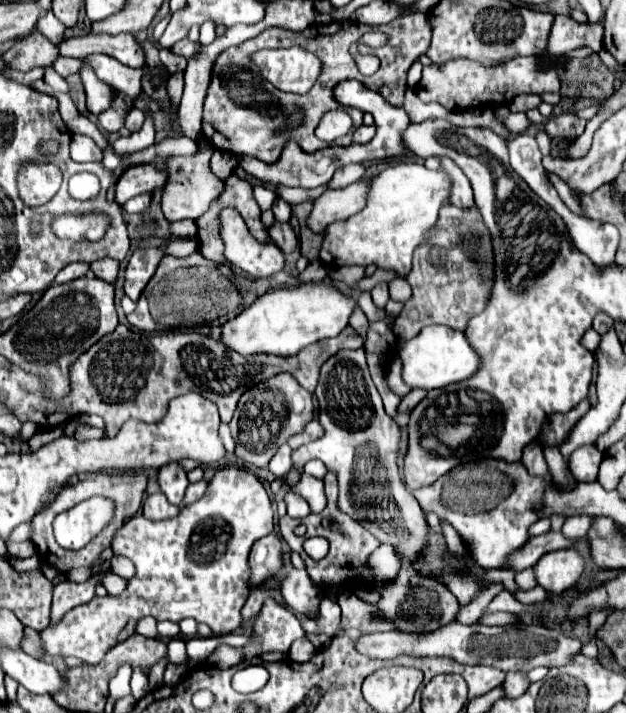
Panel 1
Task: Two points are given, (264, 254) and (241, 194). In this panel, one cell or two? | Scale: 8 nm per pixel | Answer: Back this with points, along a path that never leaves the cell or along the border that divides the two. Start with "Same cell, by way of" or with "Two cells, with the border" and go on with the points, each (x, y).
Two cells, with the border (222, 209), (226, 207), (237, 209), (245, 219), (250, 233), (258, 241), (265, 243), (271, 240)

